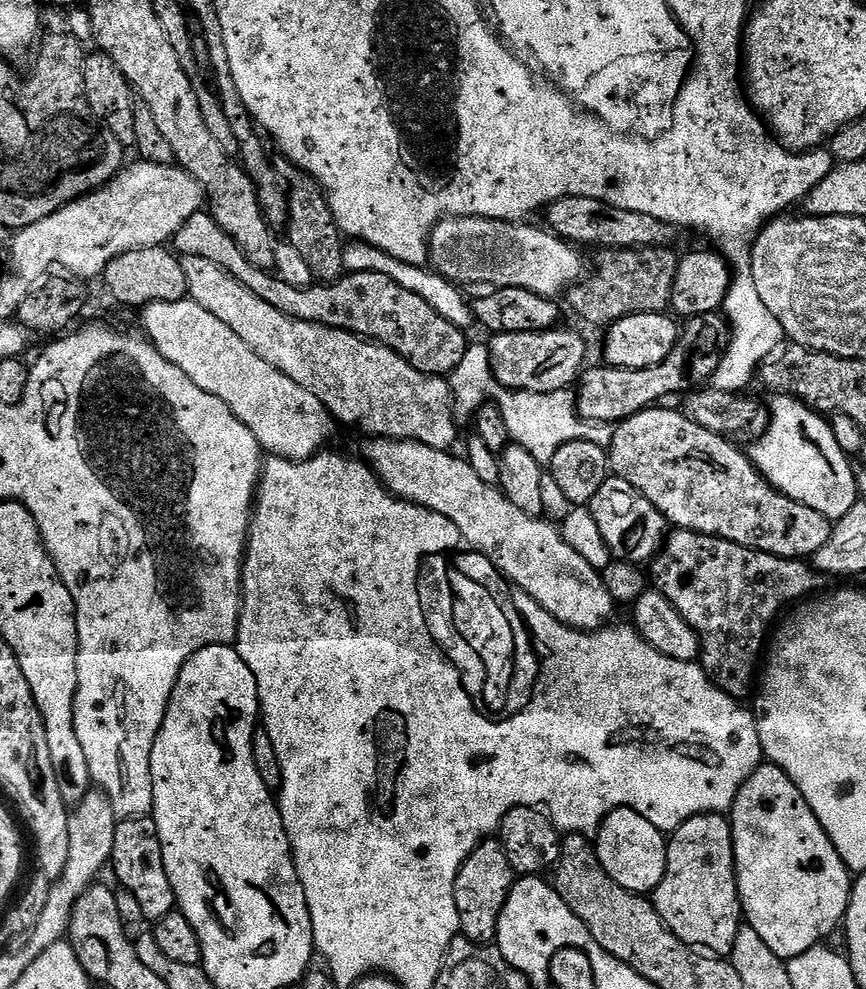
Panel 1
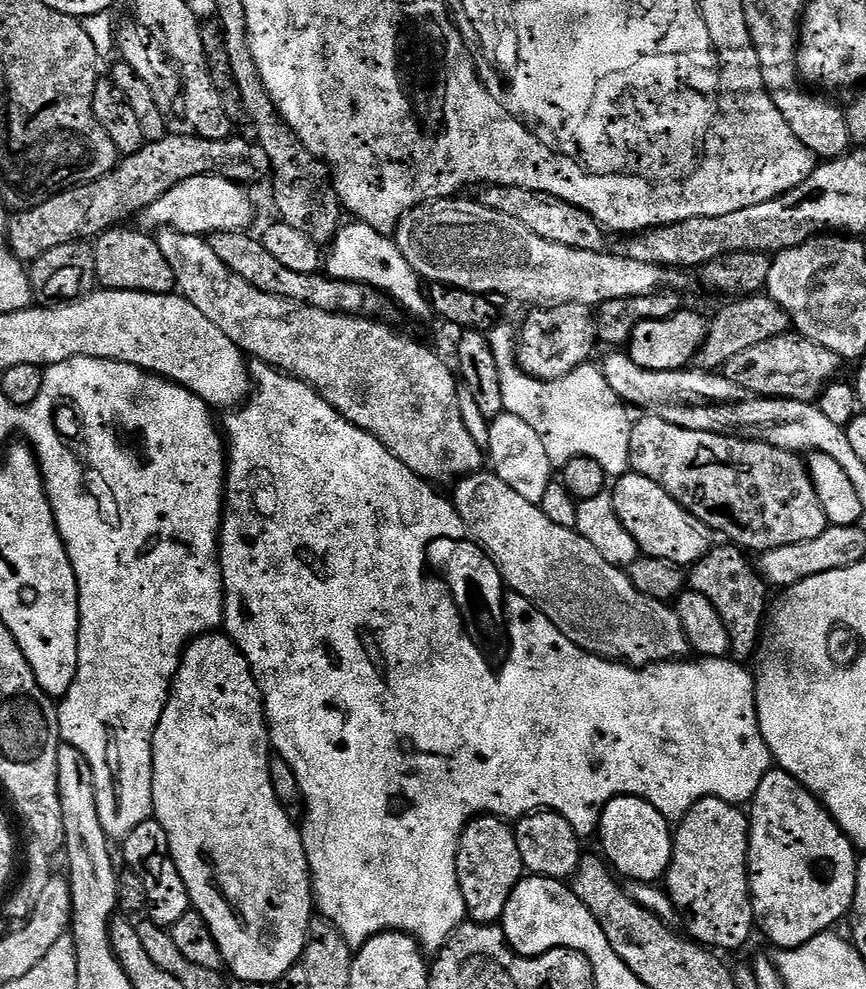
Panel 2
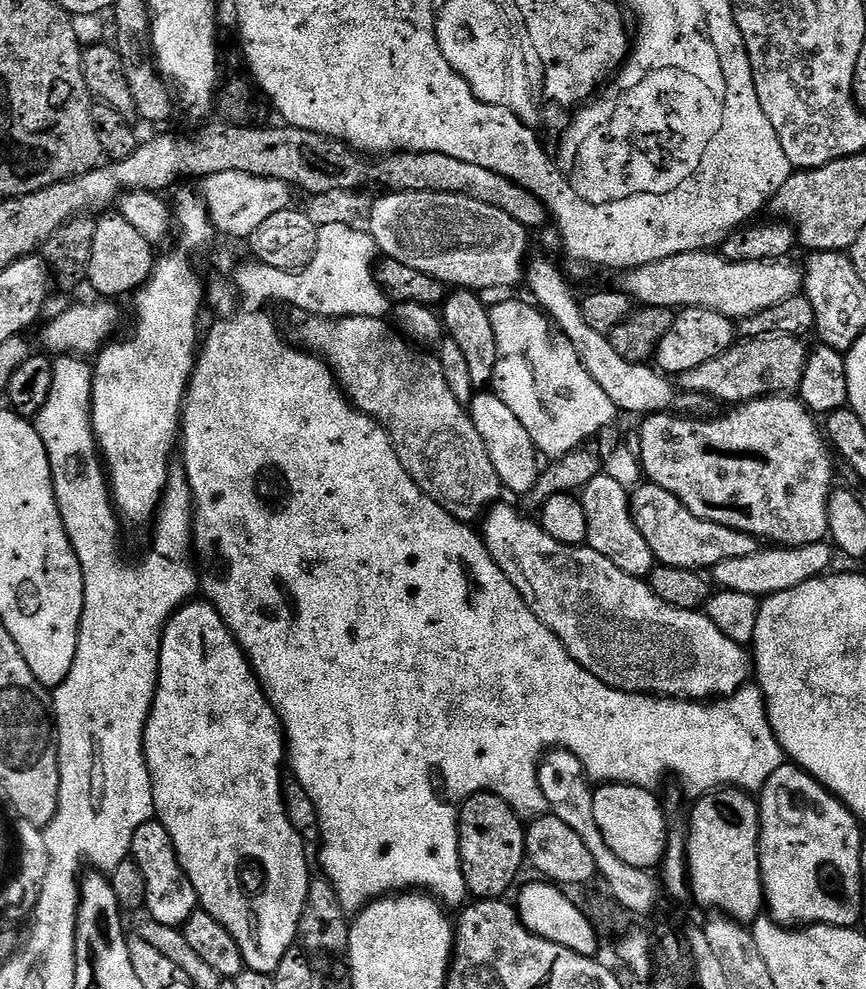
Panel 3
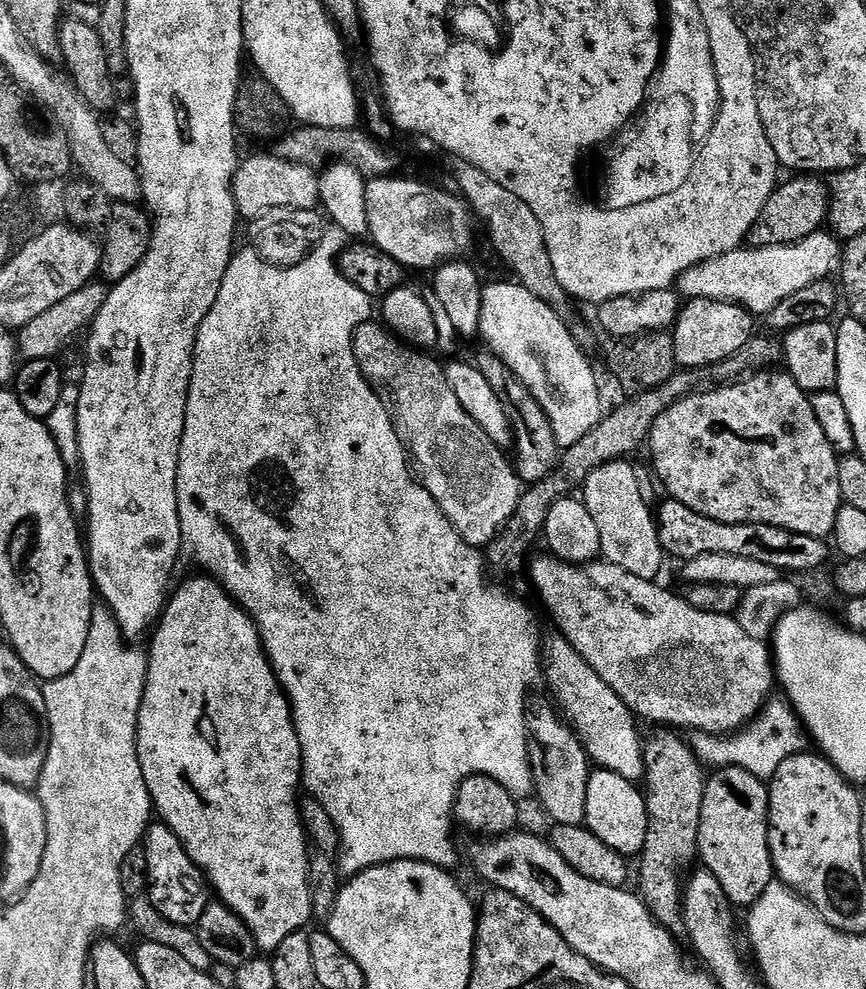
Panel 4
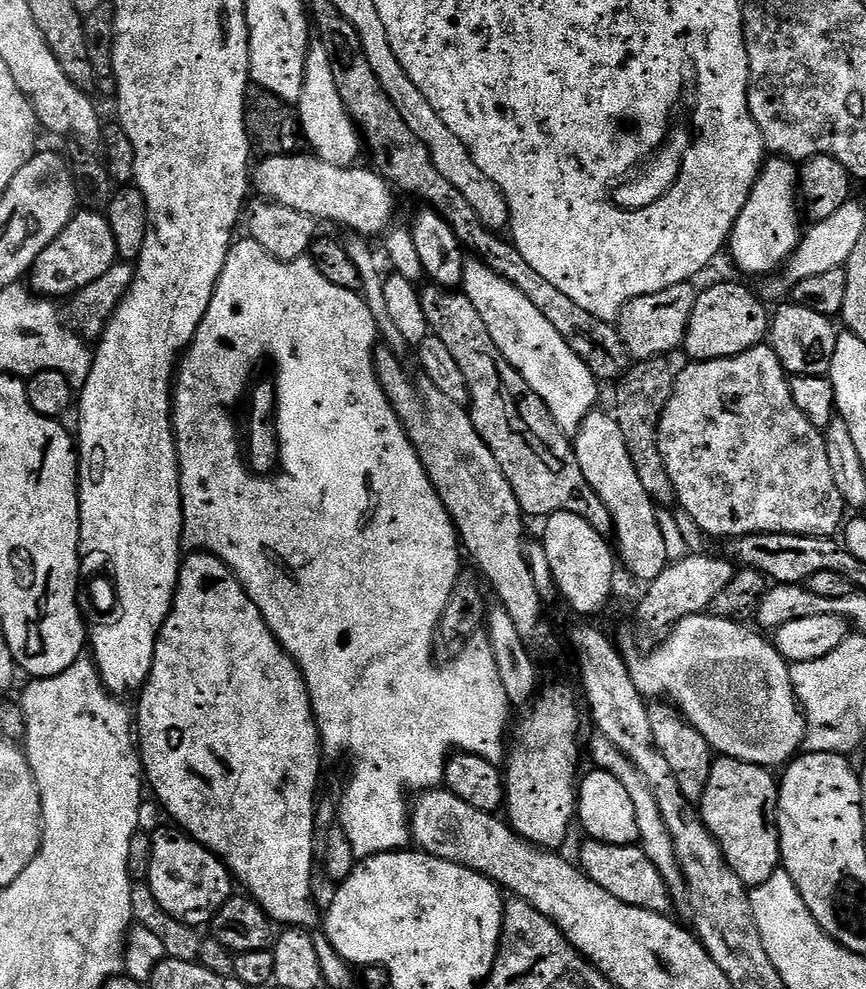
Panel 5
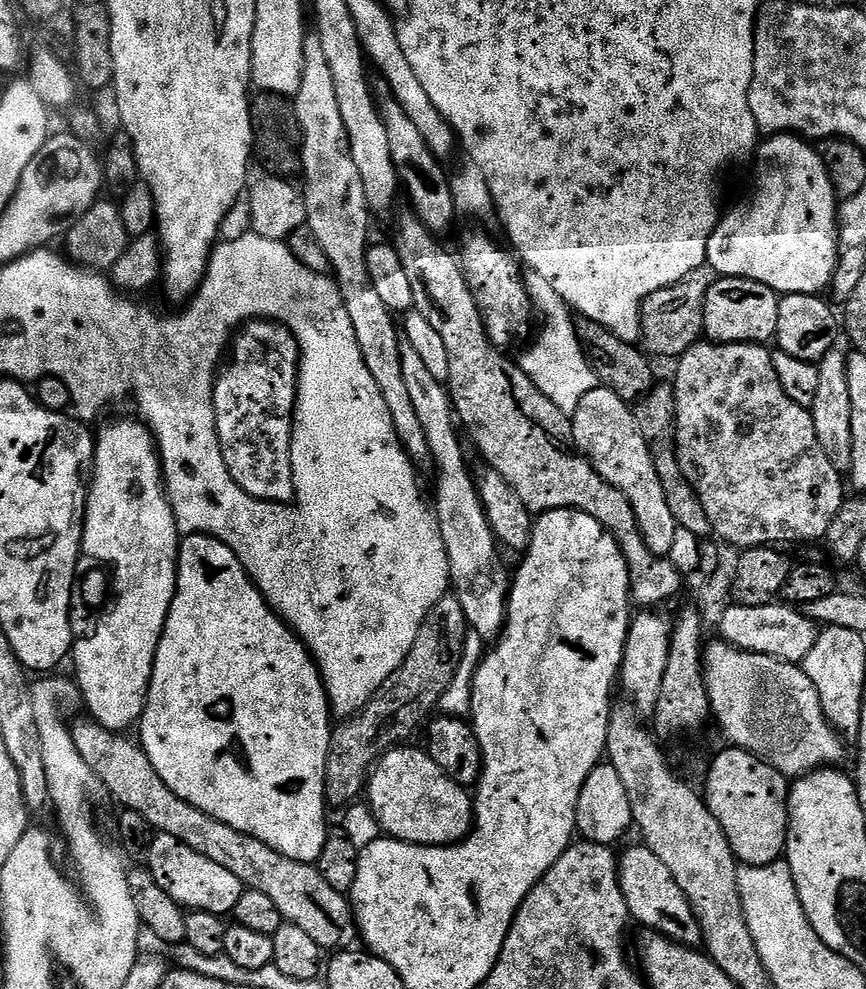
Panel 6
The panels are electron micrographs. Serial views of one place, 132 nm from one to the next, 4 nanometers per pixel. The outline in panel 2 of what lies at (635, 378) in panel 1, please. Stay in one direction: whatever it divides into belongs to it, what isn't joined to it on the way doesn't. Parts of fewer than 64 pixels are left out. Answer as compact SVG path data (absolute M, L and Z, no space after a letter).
M767 294L732 298L725 304L728 305L716 317L711 317L706 338L696 352L694 364L701 372L719 373L726 366L726 362L730 362L730 358L737 354L742 354L742 350L750 350L750 346L758 346L758 342L778 338L789 331L788 315Z

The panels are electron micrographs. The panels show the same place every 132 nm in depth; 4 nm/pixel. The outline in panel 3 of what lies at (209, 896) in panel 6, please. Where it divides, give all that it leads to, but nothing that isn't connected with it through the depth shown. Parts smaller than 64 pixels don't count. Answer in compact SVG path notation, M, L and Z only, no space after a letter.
M155 818L138 826L138 830L134 834L130 859L138 866L138 870L142 870L142 878L146 878L144 908L152 919L162 922L162 926L183 929L190 914L198 911L198 901L194 882L190 882L190 878L186 878L186 874L178 862L176 847L170 834L166 834L166 826L162 826Z

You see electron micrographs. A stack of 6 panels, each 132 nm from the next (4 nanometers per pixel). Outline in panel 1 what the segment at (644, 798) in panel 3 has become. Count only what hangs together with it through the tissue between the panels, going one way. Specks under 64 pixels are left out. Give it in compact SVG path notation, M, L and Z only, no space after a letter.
M633 808L614 810L602 822L600 831L594 837L598 862L602 862L602 870L618 882L626 890L637 894L651 894L662 882L666 874L666 854L668 841L665 833L653 826L642 814Z

